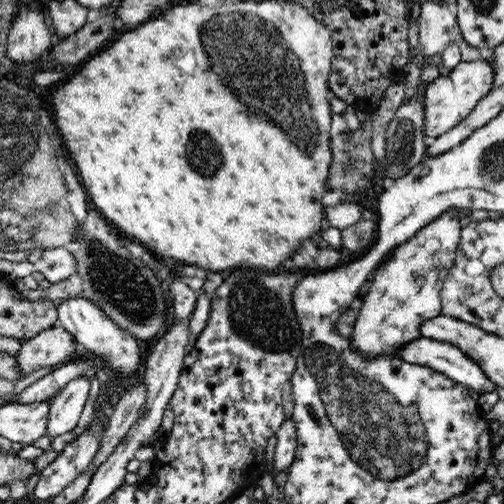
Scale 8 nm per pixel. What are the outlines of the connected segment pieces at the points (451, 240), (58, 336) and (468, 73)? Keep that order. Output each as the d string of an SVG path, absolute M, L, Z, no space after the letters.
M454 209L444 212L442 217L417 232L414 238L394 248L374 272L374 280L370 282L368 294L362 297L363 305L348 338L351 348L365 360L370 360L372 356L396 357L396 352L402 350L406 344L423 337L420 331L422 322L442 315L441 291L450 274L450 268L454 265L461 242L462 227L459 216L459 212Z
M53 325L24 341L22 348L16 352L16 363L22 373L36 372L46 366L62 365L80 350L79 344L64 327Z
M484 53L481 59L471 62L460 62L447 76L440 75L426 88L424 100L424 135L431 141L460 124L474 106L494 88L494 65L489 58L491 53Z

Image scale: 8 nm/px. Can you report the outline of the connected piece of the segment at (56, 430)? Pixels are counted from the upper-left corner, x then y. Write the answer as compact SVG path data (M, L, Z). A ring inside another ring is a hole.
M76 377L69 380L48 408L49 420L46 434L54 438L76 428L88 398L88 390L90 390L88 377Z

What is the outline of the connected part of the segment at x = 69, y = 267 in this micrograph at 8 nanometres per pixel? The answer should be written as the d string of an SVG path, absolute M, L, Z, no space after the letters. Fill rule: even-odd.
M64 247L45 249L41 258L34 264L35 270L42 272L50 283L56 284L62 280L68 280L72 274L76 274L77 262L74 255L66 251Z

